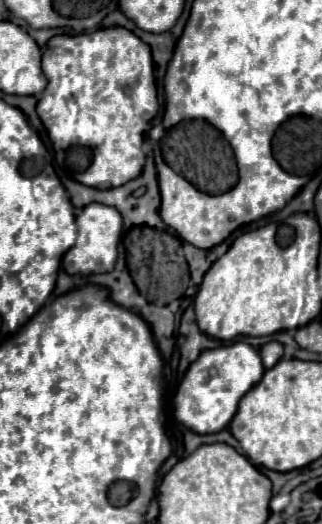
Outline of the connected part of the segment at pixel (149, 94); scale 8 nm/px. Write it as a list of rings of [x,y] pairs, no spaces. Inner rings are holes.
[[[107,27],[81,35],[57,35],[43,49],[43,71],[47,87],[37,103],[37,115],[49,133],[57,161],[67,163],[67,151],[75,147],[91,151],[85,169],[75,169],[75,181],[95,189],[113,189],[139,177],[145,165],[143,133],[159,111],[149,45],[125,27]]]

